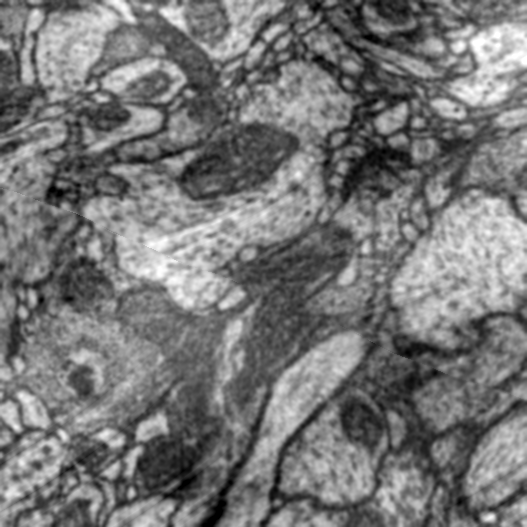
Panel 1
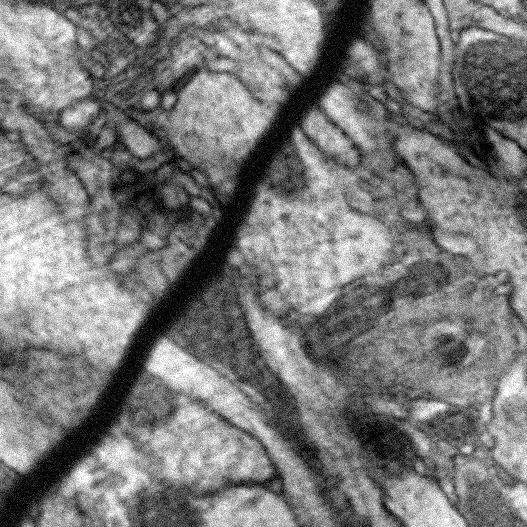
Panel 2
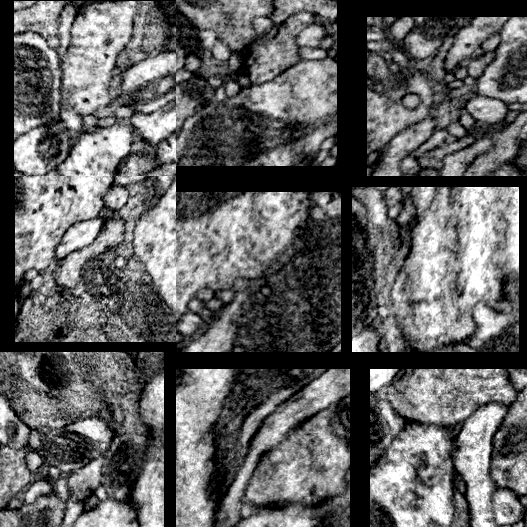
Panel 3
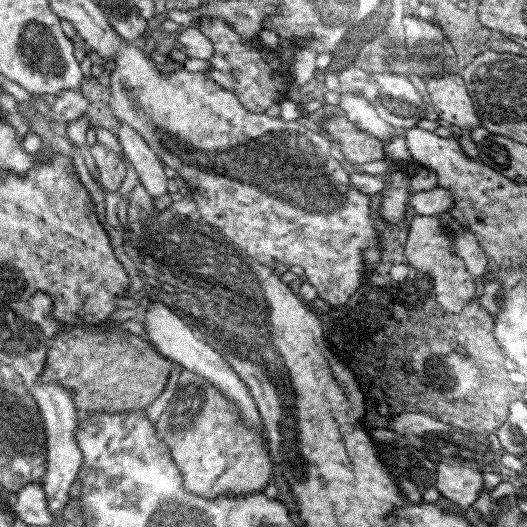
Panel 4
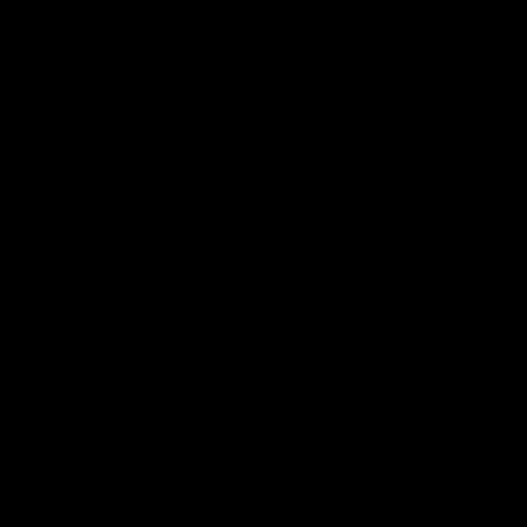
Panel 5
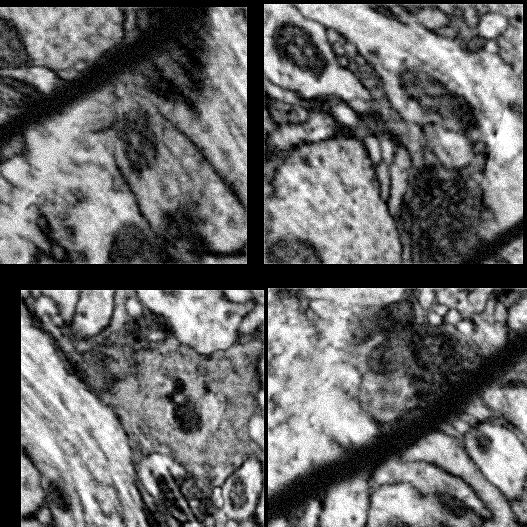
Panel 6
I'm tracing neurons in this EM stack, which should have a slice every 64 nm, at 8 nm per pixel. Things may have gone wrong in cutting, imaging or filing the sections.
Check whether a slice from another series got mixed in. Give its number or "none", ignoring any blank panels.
none

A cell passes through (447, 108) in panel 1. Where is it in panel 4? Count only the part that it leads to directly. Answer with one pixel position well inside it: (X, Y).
(65, 107)

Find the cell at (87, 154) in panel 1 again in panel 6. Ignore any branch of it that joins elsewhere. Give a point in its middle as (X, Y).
(342, 418)

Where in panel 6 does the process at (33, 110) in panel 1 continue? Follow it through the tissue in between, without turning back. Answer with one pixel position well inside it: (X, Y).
(503, 459)

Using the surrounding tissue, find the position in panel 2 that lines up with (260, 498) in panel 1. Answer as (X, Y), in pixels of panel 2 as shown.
(291, 481)

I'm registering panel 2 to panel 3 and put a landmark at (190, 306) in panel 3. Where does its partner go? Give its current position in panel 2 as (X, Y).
(276, 281)

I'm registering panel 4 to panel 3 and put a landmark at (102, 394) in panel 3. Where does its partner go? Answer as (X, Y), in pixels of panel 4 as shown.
(396, 389)

